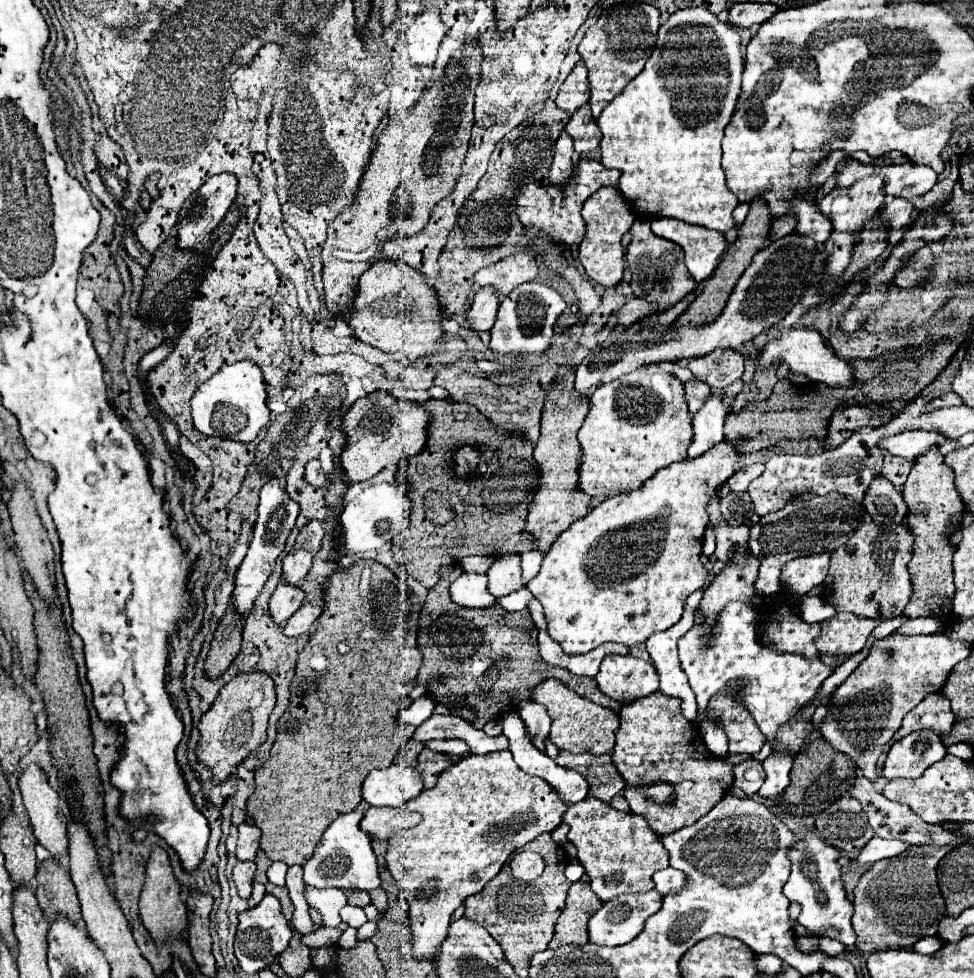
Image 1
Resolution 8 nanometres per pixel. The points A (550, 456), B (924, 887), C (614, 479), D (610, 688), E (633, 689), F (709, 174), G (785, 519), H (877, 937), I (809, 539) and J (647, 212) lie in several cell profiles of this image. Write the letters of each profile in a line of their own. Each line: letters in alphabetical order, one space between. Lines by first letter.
A
B H
C
D E
F J
G I

